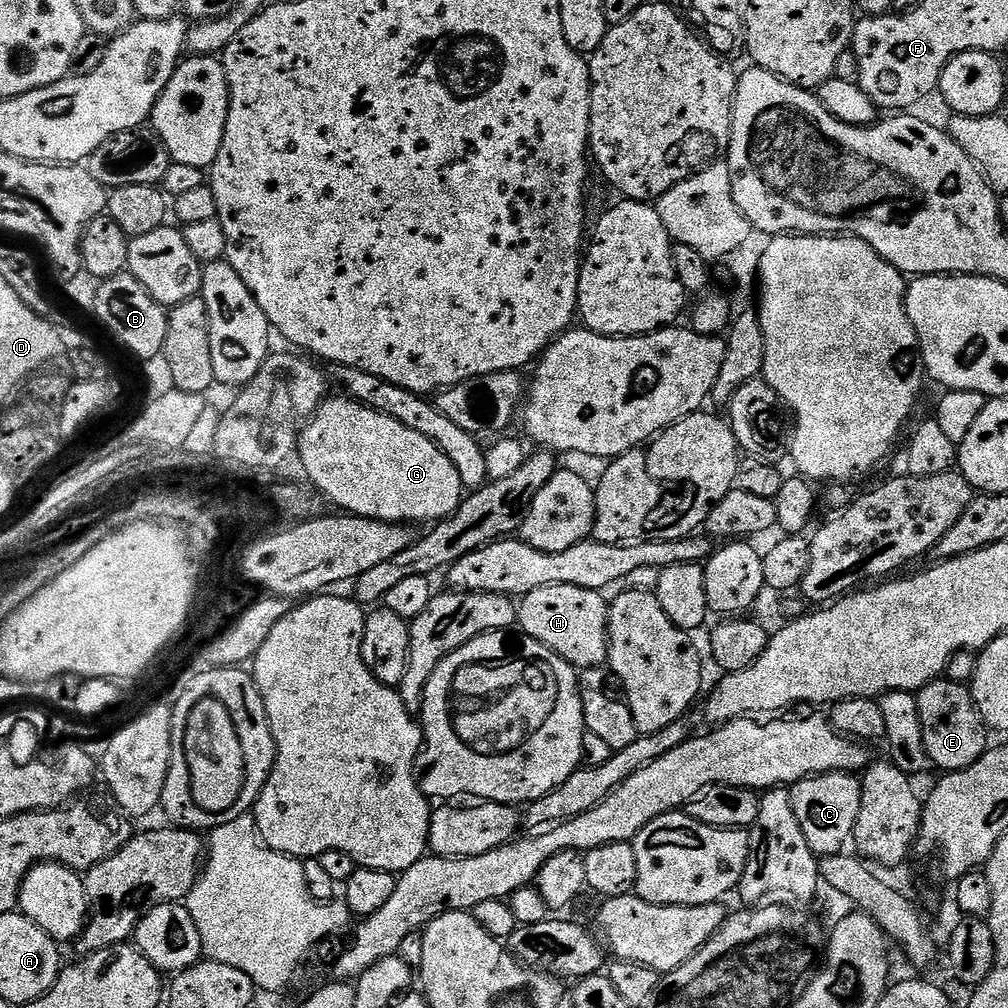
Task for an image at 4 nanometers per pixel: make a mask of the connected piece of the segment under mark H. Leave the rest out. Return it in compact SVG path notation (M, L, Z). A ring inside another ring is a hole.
M542 586L528 592L518 604L518 628L523 635L542 642L577 670L599 668L608 658L608 606L600 592L582 586Z

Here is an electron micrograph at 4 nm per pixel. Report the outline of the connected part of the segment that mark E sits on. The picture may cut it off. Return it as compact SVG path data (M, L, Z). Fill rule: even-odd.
M947 678L933 680L932 683L921 688L915 693L918 702L918 718L922 720L922 742L926 746L926 754L933 765L937 764L941 773L957 772L966 770L978 762L990 747L989 729L984 726L984 719L980 717L980 711L976 709L976 704L972 700L972 693L963 683L956 683Z

